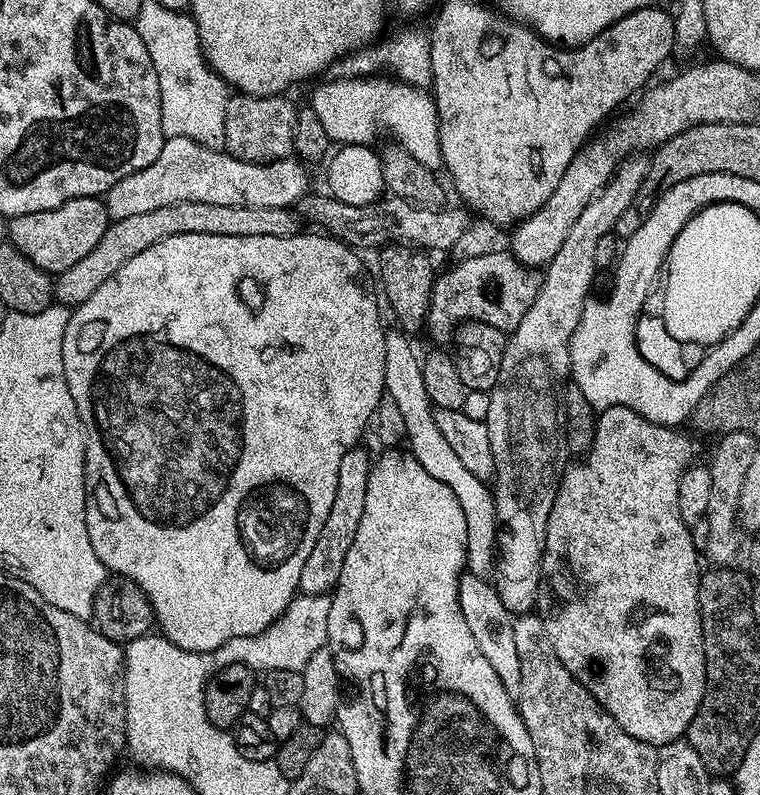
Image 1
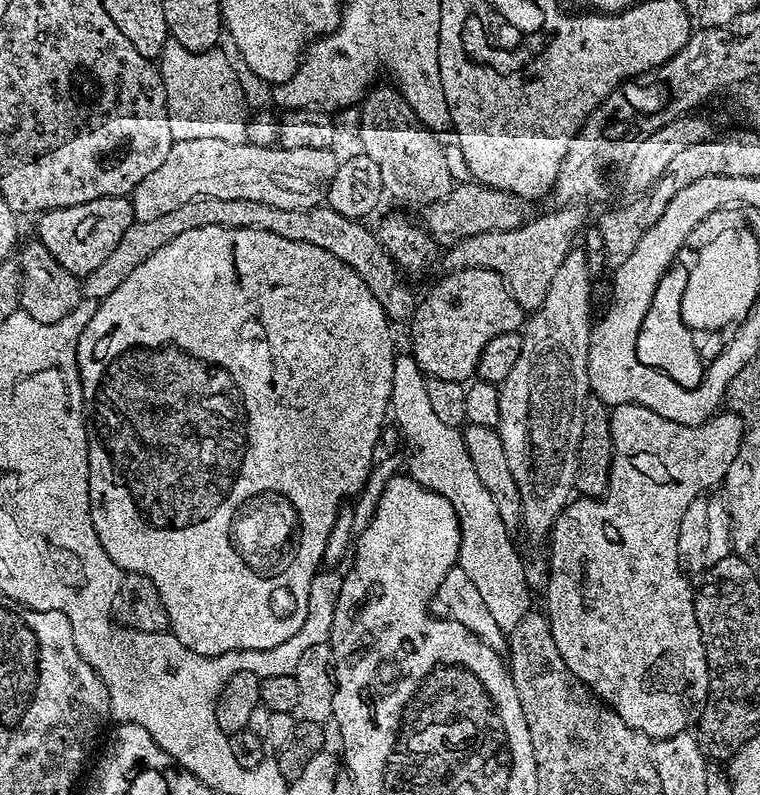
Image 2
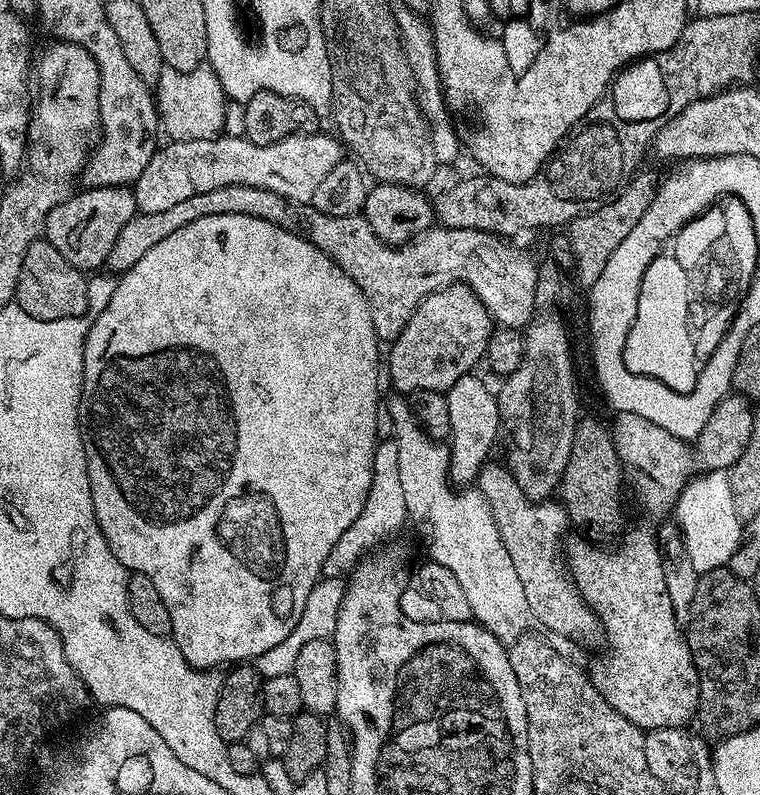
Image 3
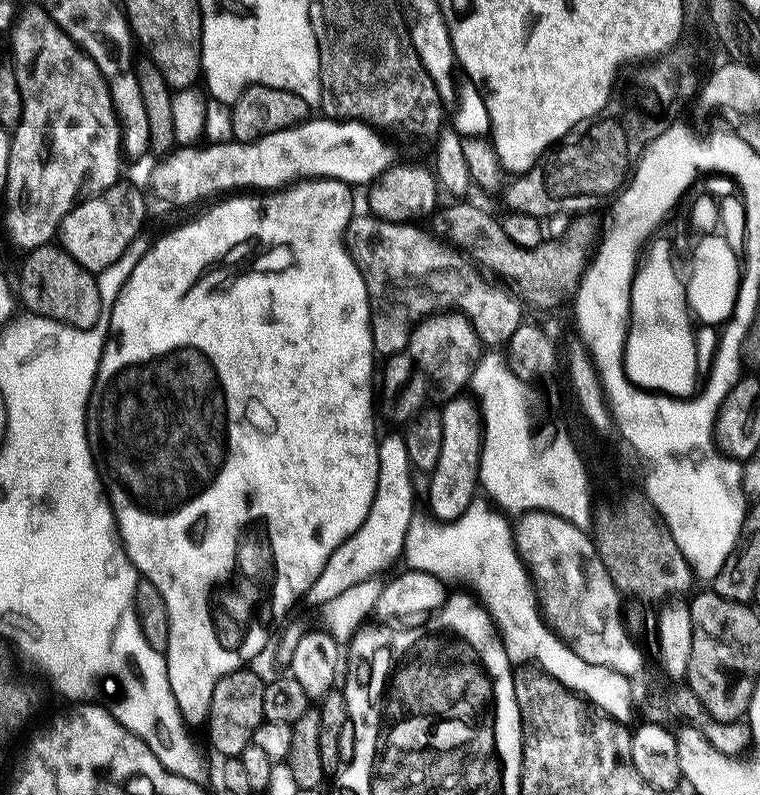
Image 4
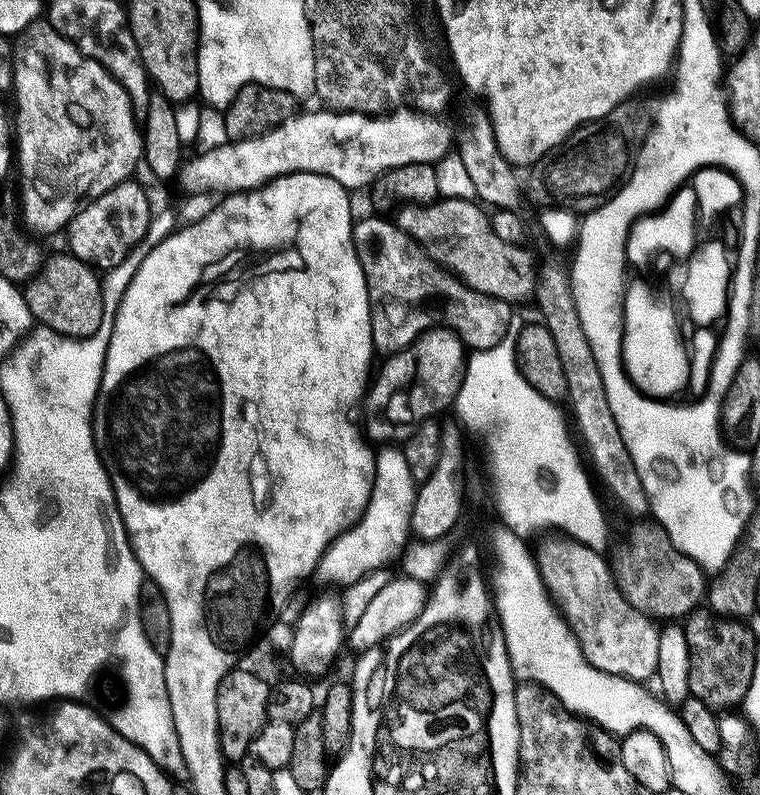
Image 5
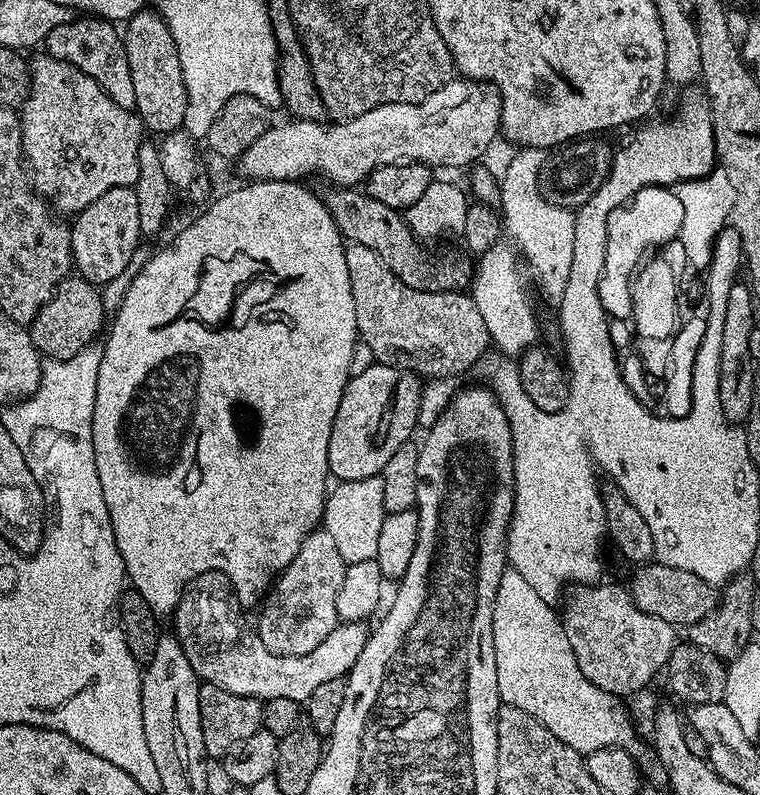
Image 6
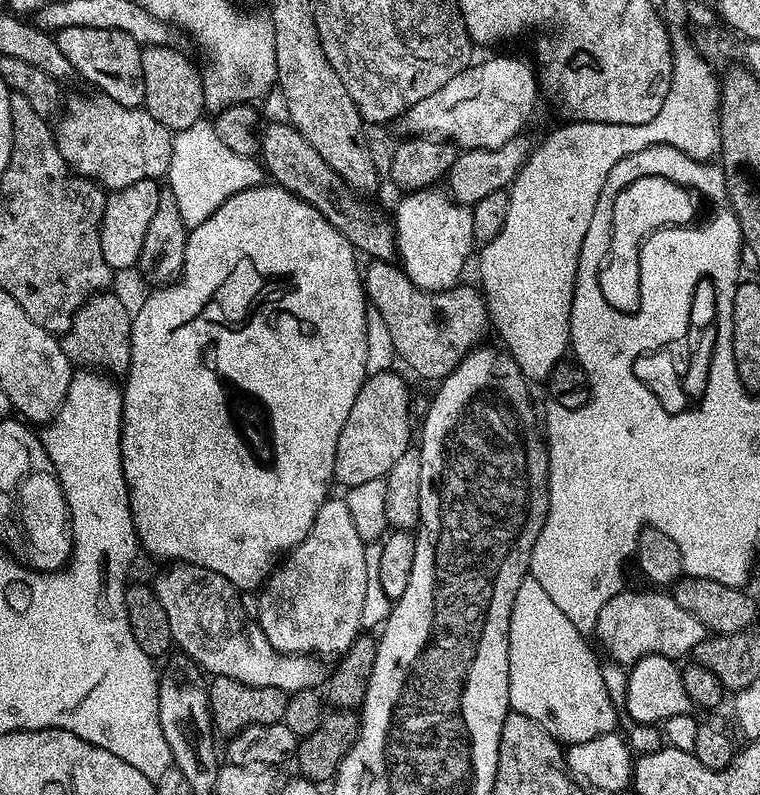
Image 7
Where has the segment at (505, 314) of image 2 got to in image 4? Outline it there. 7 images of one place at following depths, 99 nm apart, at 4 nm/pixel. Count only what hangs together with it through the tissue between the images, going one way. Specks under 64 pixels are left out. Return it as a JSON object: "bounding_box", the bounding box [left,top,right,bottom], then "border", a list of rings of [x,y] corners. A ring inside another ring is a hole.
{"bounding_box":[406,310,482,398],"border":[[[446,310],[425,317],[413,327],[406,351],[415,369],[426,377],[429,387],[440,390],[444,398],[451,398],[469,383],[482,356],[482,345],[470,319],[459,311]]]}

